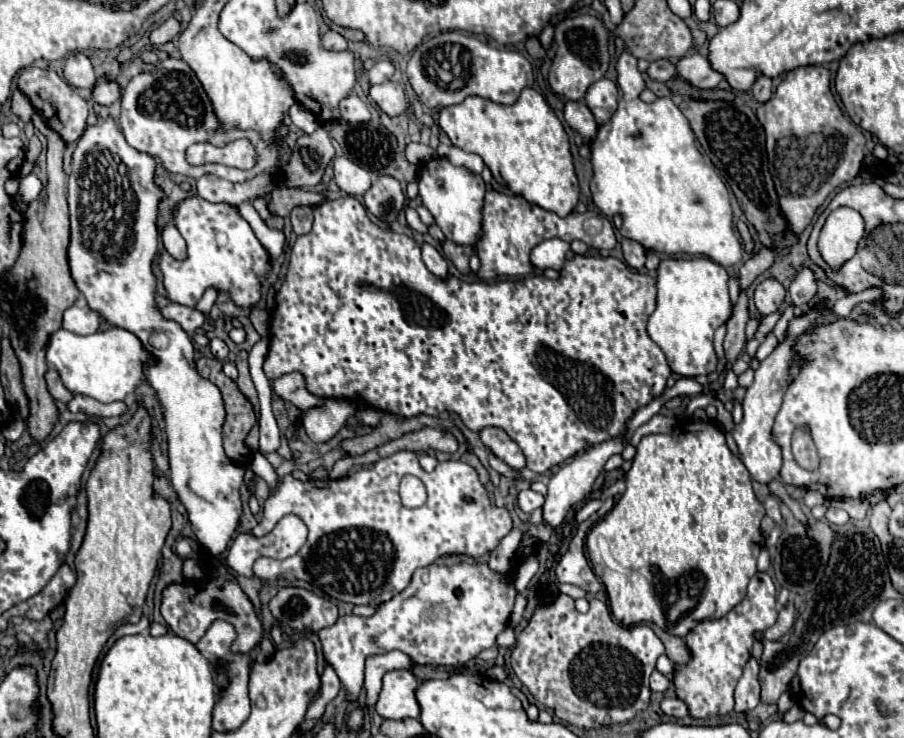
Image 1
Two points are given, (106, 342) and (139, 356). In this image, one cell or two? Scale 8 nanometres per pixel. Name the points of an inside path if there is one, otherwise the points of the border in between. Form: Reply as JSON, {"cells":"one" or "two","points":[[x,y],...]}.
{"cells":"one","points":[[123,340]]}

